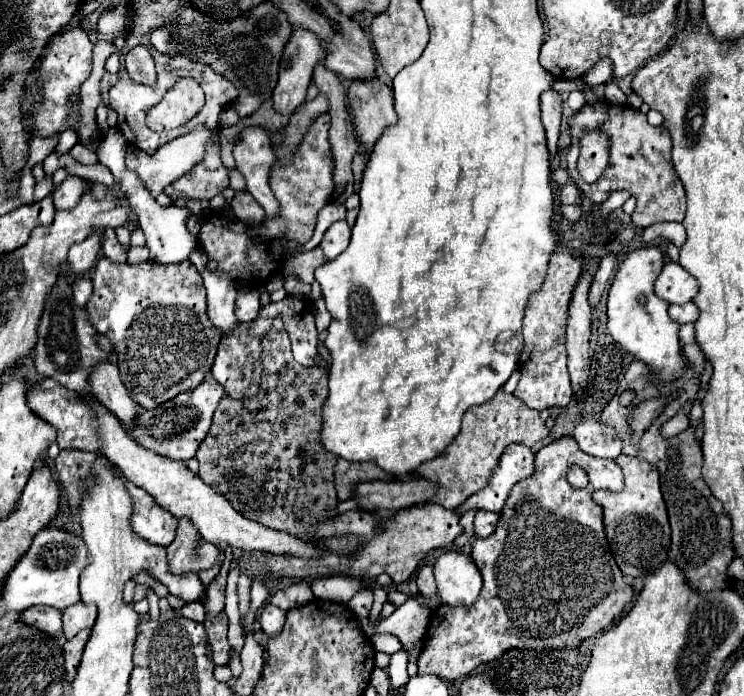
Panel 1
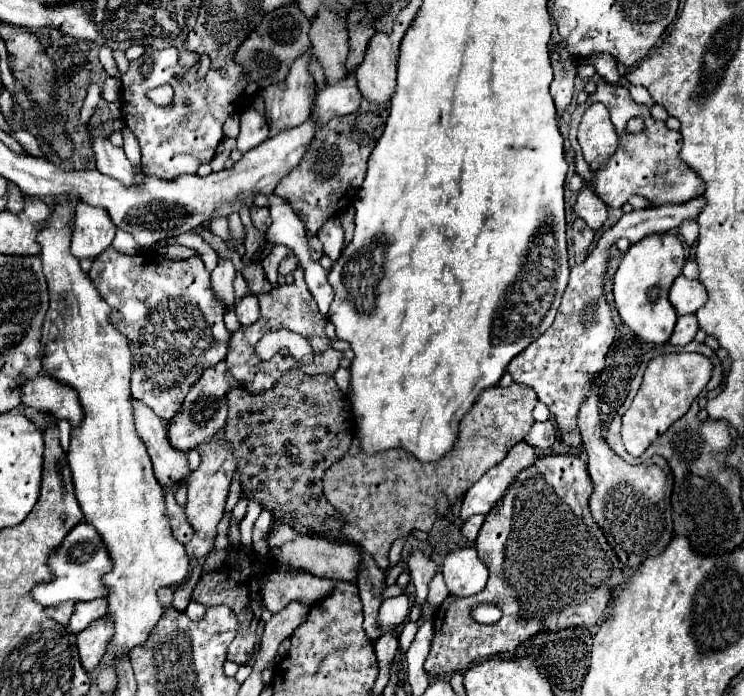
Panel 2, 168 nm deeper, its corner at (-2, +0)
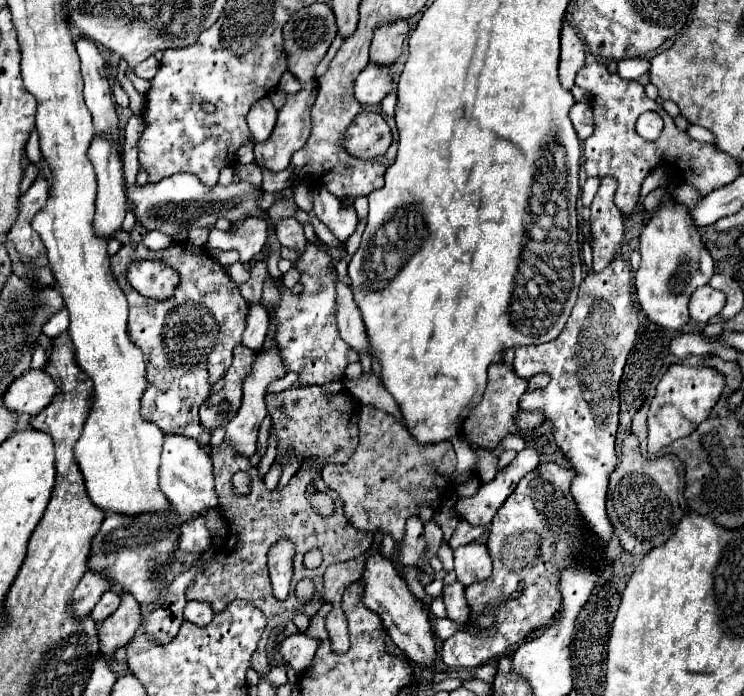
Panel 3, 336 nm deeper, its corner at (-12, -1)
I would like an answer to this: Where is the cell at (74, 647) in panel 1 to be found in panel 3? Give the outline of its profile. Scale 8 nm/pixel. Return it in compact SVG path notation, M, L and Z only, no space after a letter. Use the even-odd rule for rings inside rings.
M122 593L120 607L98 627L100 653L106 659L112 659L118 649L128 645L128 641L134 637L140 623L142 623L140 605L132 595Z

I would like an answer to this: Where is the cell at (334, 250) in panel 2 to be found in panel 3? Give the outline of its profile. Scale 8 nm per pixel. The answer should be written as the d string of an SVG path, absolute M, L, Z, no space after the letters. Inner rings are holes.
M326 189L314 191L314 213L332 231L338 241L346 241L358 225L354 209L340 209L338 199Z

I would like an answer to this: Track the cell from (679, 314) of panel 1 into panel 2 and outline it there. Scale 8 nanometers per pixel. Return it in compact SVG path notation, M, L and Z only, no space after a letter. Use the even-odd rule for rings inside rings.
M694 314L680 316L678 322L676 322L676 328L674 328L674 334L670 336L668 342L672 346L686 346L686 344L690 344L694 340L696 328L698 328L698 322L696 322L696 316Z

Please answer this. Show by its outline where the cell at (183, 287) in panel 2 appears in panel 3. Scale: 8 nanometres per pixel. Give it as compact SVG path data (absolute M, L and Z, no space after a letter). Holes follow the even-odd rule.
M140 243L124 245L112 257L110 267L120 289L128 297L128 335L132 343L142 349L146 361L148 387L142 395L142 417L156 423L164 433L186 435L206 447L212 431L200 425L198 409L210 395L212 385L230 367L232 349L242 343L248 303L224 273L224 267L214 261L204 247L192 243L180 243L164 251L150 251ZM138 259L162 261L180 273L180 283L172 297L156 301L132 289L126 271L130 263Z

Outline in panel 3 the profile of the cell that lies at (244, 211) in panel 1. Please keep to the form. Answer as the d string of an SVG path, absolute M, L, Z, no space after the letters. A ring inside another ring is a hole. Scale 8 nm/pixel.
M282 219L276 223L276 235L278 235L278 241L282 247L294 249L298 253L298 261L300 261L306 245L308 245L302 225L296 219Z

